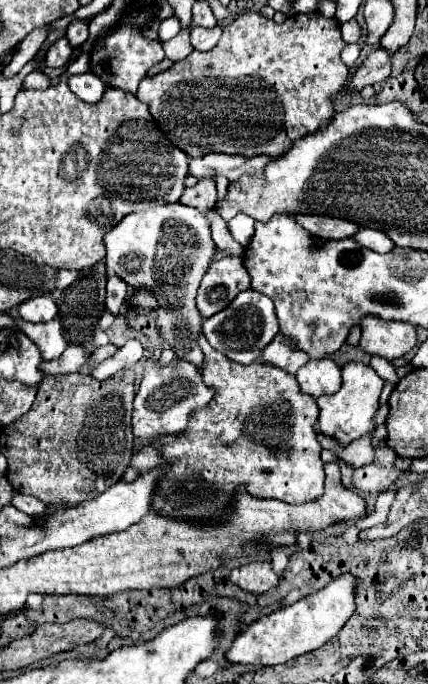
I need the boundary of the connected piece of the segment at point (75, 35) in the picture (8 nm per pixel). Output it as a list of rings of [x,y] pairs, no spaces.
[[[73,19],[69,25],[67,25],[67,31],[65,31],[71,47],[77,47],[81,43],[87,41],[89,33],[87,33],[87,21],[85,19]]]

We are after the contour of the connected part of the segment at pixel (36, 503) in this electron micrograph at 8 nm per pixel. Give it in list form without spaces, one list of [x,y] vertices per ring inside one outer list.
[[[13,491],[13,499],[11,499],[11,505],[17,507],[19,511],[27,513],[27,515],[41,515],[45,511],[45,503],[41,503],[39,499],[33,499],[21,491]]]

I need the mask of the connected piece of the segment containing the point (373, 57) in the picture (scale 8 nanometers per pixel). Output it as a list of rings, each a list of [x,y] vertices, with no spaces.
[[[375,49],[353,73],[347,89],[361,91],[365,85],[383,83],[391,75],[391,53],[387,49]]]

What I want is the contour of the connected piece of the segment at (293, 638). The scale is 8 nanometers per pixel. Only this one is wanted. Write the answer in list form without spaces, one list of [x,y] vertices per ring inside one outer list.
[[[343,573],[337,579],[333,579],[327,587],[321,591],[315,591],[299,601],[295,601],[289,607],[281,607],[273,611],[271,615],[265,615],[257,621],[253,621],[243,633],[237,635],[231,649],[227,651],[227,659],[233,663],[253,663],[253,665],[279,665],[287,663],[291,659],[297,659],[313,649],[323,647],[327,641],[331,641],[341,627],[351,619],[355,611],[355,593],[361,579],[355,575]]]

